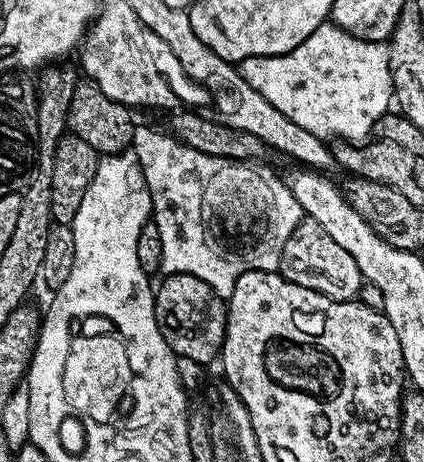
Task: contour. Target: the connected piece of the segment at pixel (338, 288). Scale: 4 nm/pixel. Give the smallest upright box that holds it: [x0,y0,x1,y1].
[279,219,362,301]

